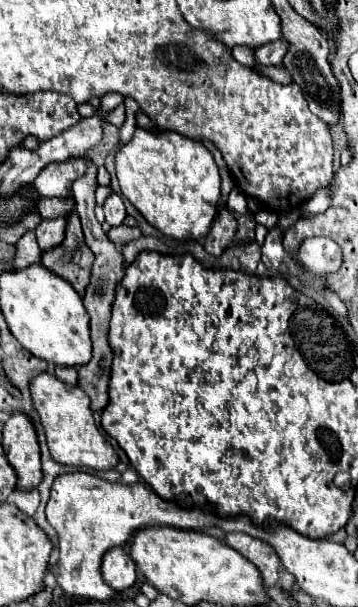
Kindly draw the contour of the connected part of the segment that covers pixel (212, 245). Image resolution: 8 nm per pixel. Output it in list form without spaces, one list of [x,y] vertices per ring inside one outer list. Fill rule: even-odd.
[[[223,207],[223,209],[217,213],[215,221],[213,221],[211,231],[207,233],[207,243],[205,243],[207,253],[219,257],[219,255],[229,247],[229,243],[231,243],[235,231],[237,231],[237,223],[235,223],[233,215],[231,215],[229,209]]]

